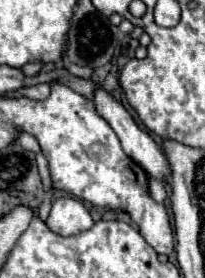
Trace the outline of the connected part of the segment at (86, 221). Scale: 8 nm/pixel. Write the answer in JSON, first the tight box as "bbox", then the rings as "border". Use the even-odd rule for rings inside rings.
{"bbox":[47,196,93,236],"border":[[[63,196],[53,200],[47,226],[61,236],[73,236],[89,230],[93,226],[93,218],[81,200]]]}

